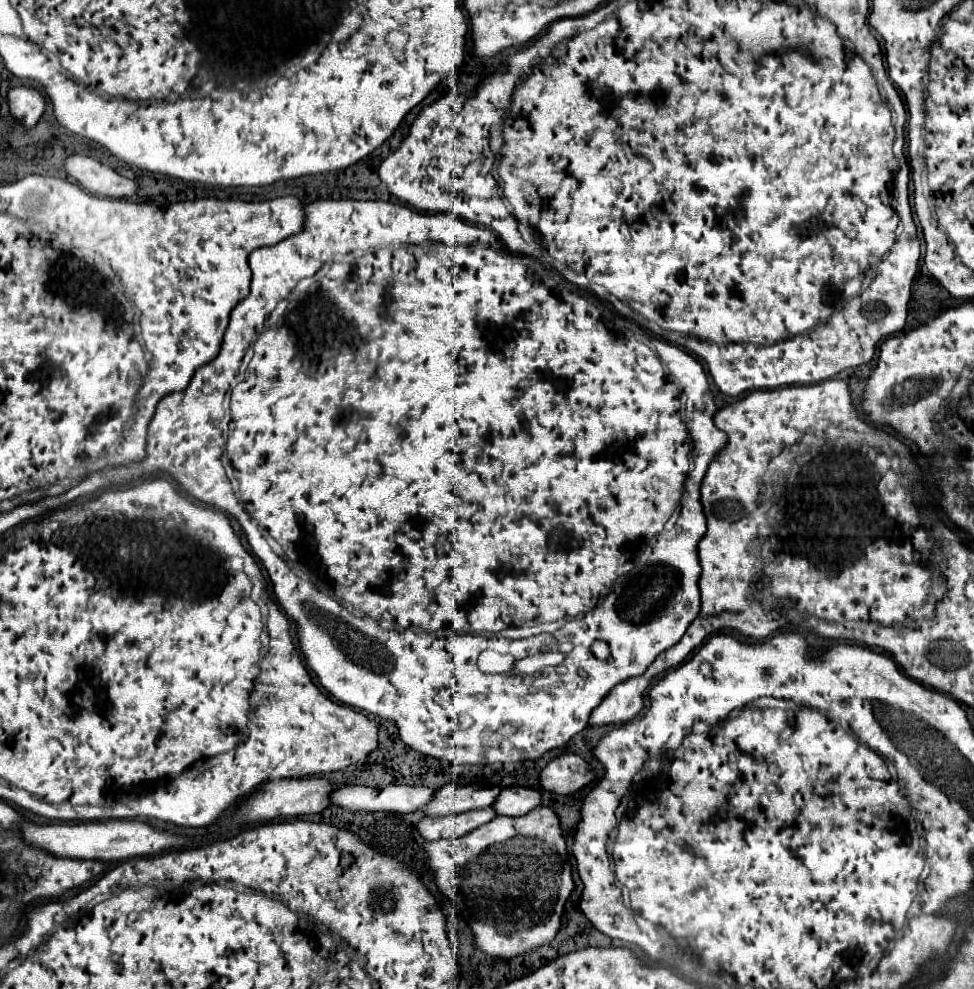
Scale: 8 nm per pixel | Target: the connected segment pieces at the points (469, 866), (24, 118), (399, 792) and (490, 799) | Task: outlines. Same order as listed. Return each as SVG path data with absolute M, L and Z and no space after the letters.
M537 806L525 816L497 816L493 822L471 830L453 840L437 840L425 844L429 866L435 872L437 888L447 894L463 912L475 934L475 946L495 958L513 958L531 948L551 942L559 930L565 902L575 884L571 878L571 860L561 830L559 816L549 806Z
M29 86L11 88L7 98L9 98L11 114L17 120L21 120L27 128L35 126L39 122L39 118L43 116L43 112L45 112L45 98L35 88L29 88Z
M389 784L383 788L371 786L343 786L331 794L331 800L341 808L357 810L371 810L371 812L415 812L429 802L435 794L429 786L399 786Z
M445 784L437 790L435 798L423 808L423 812L435 814L435 816L447 816L457 812L469 812L477 808L491 806L497 800L497 794L501 792L501 786L457 786L457 784Z

